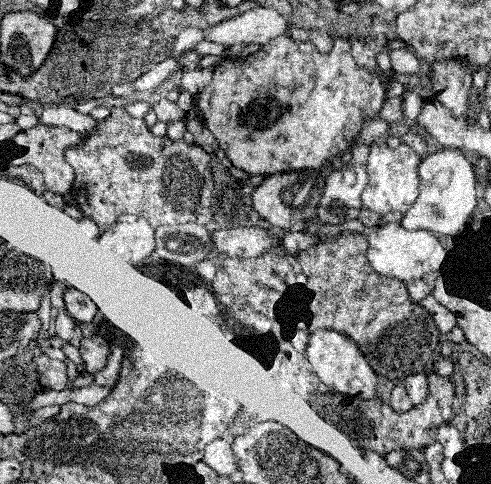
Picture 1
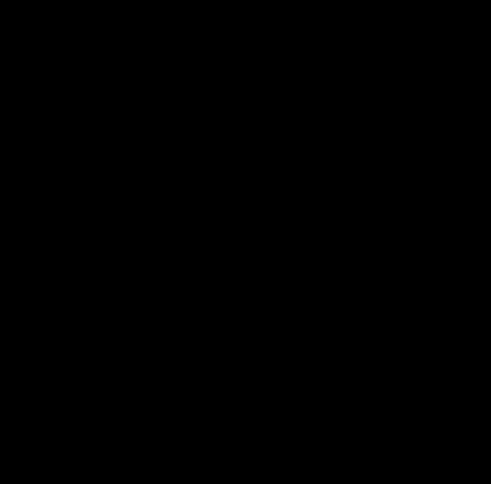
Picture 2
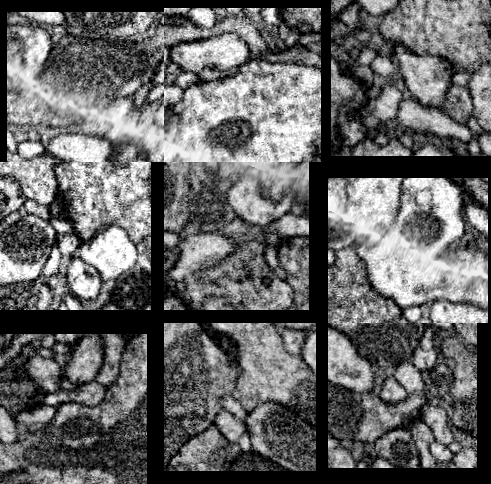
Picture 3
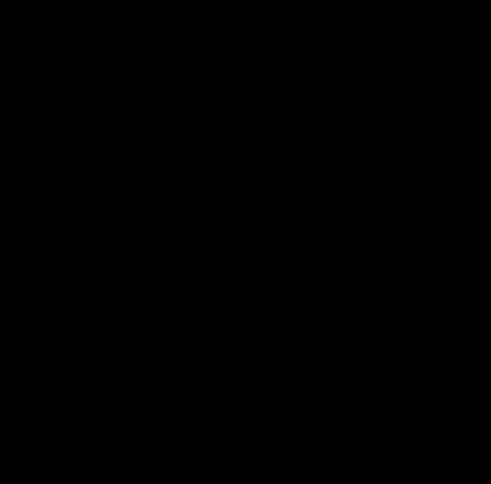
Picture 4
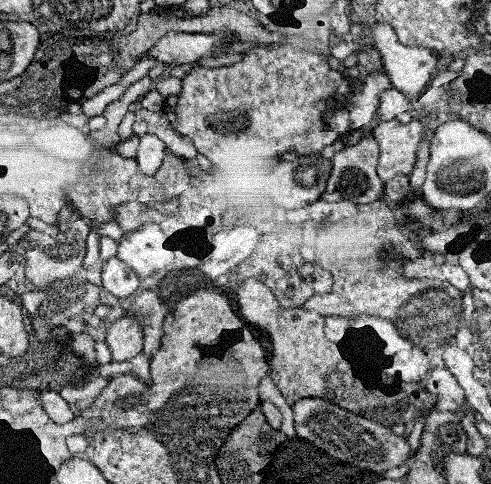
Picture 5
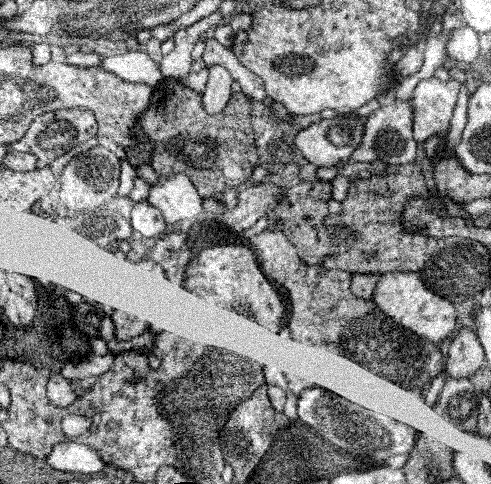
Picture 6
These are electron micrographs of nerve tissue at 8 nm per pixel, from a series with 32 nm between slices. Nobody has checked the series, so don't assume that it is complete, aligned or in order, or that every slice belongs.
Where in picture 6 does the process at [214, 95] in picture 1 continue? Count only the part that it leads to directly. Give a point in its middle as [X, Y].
[331, 56]

